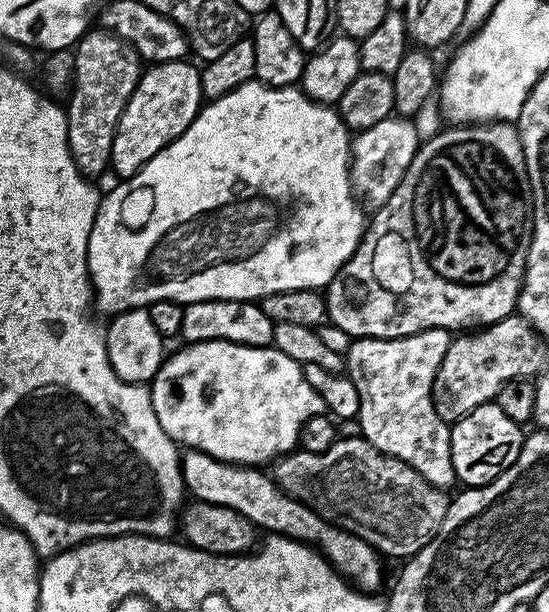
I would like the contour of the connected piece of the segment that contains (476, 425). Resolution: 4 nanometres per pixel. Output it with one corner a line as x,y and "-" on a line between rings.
495,402
483,404
451,425
450,454
454,462
454,474
461,485
469,488
486,486
502,474
518,458
524,445
525,433
521,425
514,423

